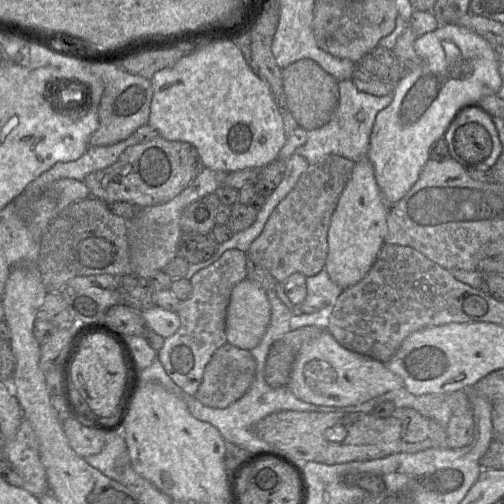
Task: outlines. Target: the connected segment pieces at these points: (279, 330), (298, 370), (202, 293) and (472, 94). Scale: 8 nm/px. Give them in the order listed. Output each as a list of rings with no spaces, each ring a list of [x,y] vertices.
[[[274,290],[267,291],[267,297],[271,306],[269,325],[259,344],[250,350],[250,352],[257,353],[256,372],[264,372],[266,357],[273,342],[291,330],[292,311],[282,303]]]
[[[327,330],[301,347],[289,381],[289,388],[298,399],[315,405],[335,407],[362,404],[403,387],[403,380],[384,363],[347,350]]]
[[[237,248],[228,249],[217,261],[199,270],[189,279],[191,294],[188,299],[179,302],[177,310],[180,327],[175,334],[165,338],[162,348],[157,352],[157,359],[165,372],[186,396],[195,396],[213,353],[227,343],[227,307],[235,285],[247,278],[247,259],[246,252]]]
[[[441,24],[436,30],[418,37],[413,48],[423,59],[421,67],[406,72],[405,76],[393,86],[393,100],[376,115],[366,153],[373,166],[383,200],[388,207],[395,205],[405,196],[418,180],[423,167],[430,160],[431,146],[443,138],[459,112],[468,104],[479,102],[485,96],[496,95],[502,84],[498,70],[497,49],[467,28],[457,24]]]

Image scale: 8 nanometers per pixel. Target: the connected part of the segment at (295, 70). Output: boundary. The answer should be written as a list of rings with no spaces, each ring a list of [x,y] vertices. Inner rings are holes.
[[[302,58],[282,68],[283,89],[287,109],[306,130],[312,130],[326,124],[339,101],[338,81],[328,74],[317,62]]]

